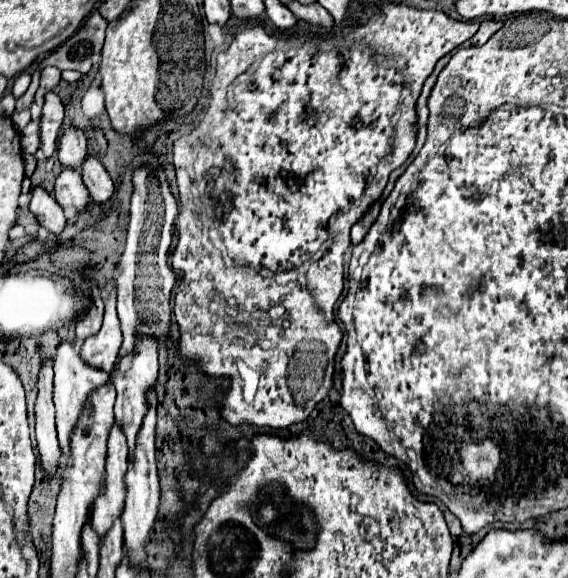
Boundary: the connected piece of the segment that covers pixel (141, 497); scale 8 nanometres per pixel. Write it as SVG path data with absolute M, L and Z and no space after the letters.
M155 389L147 391L147 413L143 417L141 429L135 439L135 449L129 455L129 467L125 473L125 511L121 513L123 529L125 529L125 541L129 543L129 551L133 551L133 559L147 559L145 555L145 541L149 539L149 531L153 527L157 507L159 507L159 475L157 475L157 463L155 463L155 407L157 407L157 395Z

